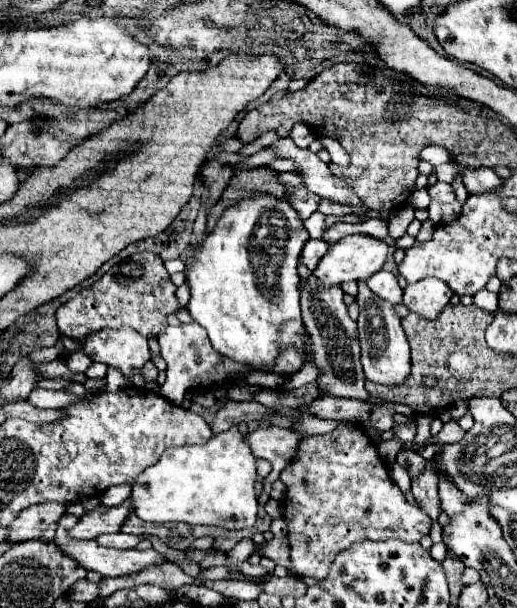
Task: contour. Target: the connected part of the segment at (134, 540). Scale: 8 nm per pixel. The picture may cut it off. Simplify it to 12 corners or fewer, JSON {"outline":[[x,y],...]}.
{"outline":[[127,533],[99,535],[97,541],[103,547],[133,549],[144,536]]}

